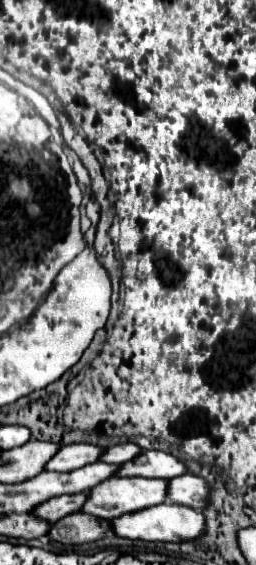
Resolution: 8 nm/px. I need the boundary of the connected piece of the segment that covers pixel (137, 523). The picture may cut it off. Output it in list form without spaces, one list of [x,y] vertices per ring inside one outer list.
[[[171,502],[159,504],[157,508],[147,508],[145,512],[133,512],[133,516],[121,516],[117,520],[111,520],[111,524],[117,536],[147,540],[147,542],[187,542],[187,540],[197,540],[207,532],[205,516],[201,510],[193,510],[189,506]]]

